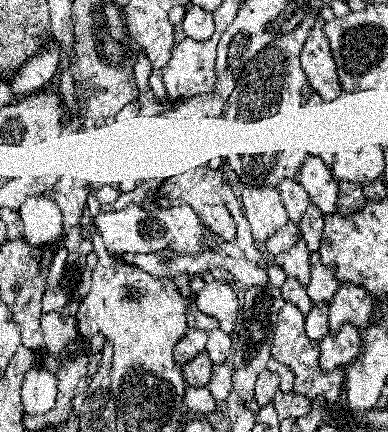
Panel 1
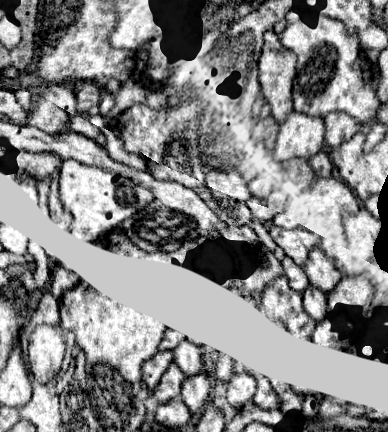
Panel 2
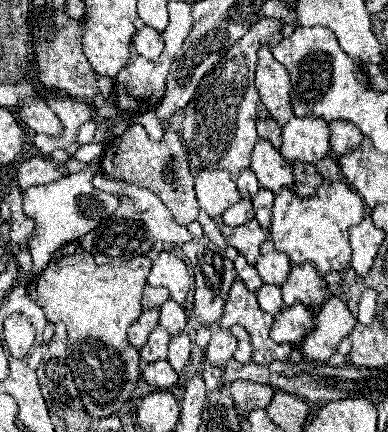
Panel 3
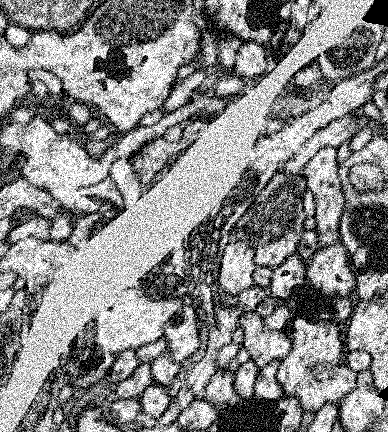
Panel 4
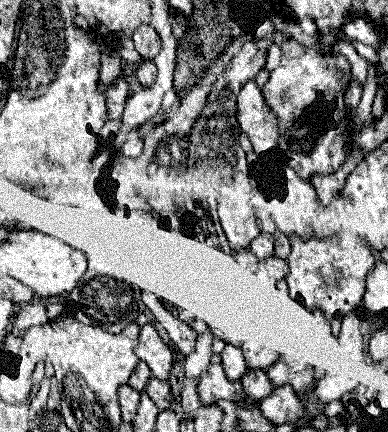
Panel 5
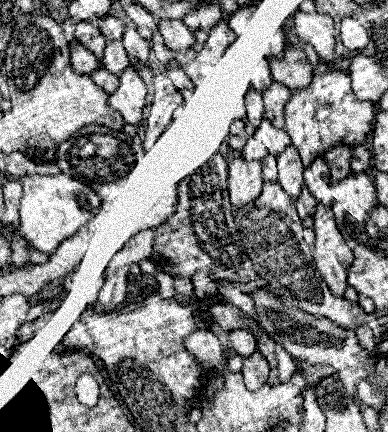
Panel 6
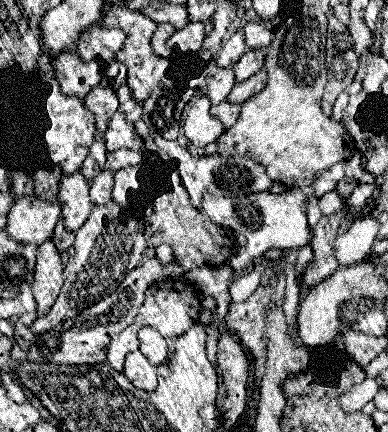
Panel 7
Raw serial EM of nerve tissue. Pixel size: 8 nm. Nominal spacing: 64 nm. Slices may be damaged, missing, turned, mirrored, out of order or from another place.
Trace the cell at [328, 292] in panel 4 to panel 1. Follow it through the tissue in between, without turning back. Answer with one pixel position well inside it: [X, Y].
[361, 162]

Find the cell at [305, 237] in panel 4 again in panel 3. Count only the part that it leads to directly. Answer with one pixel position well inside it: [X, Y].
[268, 129]

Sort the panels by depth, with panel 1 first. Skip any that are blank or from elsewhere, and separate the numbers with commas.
1, 7, 3, 2, 6, 5, 4

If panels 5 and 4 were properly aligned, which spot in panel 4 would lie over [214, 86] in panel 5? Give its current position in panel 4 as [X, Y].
[304, 138]

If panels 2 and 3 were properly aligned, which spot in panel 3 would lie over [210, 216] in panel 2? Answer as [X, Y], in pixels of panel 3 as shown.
[163, 219]

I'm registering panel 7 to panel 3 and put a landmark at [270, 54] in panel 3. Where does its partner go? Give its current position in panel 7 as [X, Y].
[39, 306]

